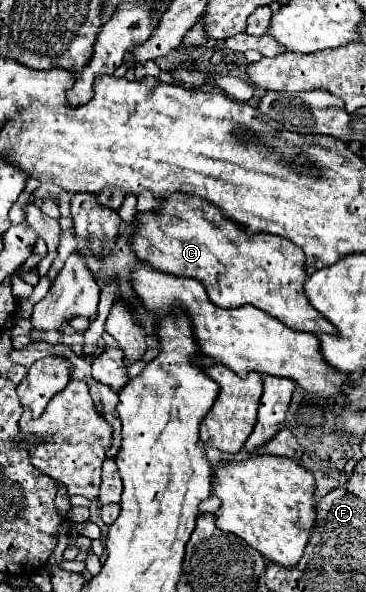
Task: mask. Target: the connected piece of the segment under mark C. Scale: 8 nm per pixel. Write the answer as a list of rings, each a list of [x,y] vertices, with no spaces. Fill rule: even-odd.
[[[170,195],[160,205],[166,205],[166,211],[136,215],[132,247],[140,261],[162,273],[198,279],[216,307],[254,305],[290,329],[338,335],[336,327],[304,295],[308,275],[300,247],[276,235],[246,235],[240,225],[222,217],[212,203],[200,197]]]

